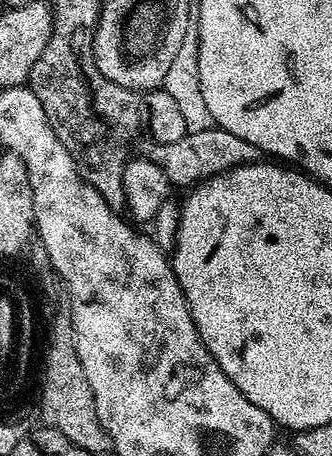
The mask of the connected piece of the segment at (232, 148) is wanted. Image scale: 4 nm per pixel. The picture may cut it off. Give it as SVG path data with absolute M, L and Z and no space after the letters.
M216 126L207 130L186 132L183 138L166 144L160 144L152 138L144 139L136 141L136 155L140 159L155 162L163 170L163 174L167 174L170 185L177 187L178 184L182 190L188 190L200 184L202 180L210 180L212 176L237 168L240 164L256 164L263 156L258 148L251 146L251 142L231 134L231 130L223 130Z

